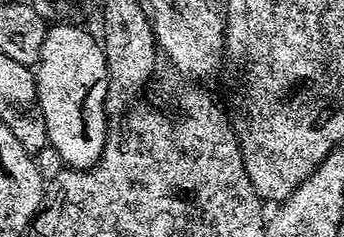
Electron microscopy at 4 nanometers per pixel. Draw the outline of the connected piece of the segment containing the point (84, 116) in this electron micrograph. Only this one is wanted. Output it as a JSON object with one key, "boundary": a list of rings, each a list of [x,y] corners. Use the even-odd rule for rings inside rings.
{"boundary":[[[59,23],[48,30],[45,45],[41,45],[41,57],[34,68],[35,84],[39,108],[45,117],[47,141],[50,150],[59,154],[59,159],[72,171],[84,171],[94,167],[103,156],[105,137],[107,136],[107,114],[105,97],[107,96],[107,58],[100,40],[87,31],[74,27],[71,23]]]}

